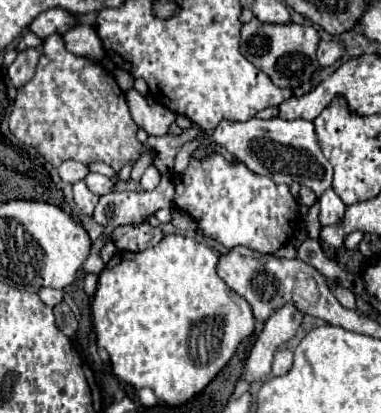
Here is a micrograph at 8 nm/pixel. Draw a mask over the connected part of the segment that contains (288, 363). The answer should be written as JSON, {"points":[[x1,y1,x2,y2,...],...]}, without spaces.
{"points":[[278,349,272,361,272,375,280,377,286,375,290,369,292,369,292,353,288,349]]}

